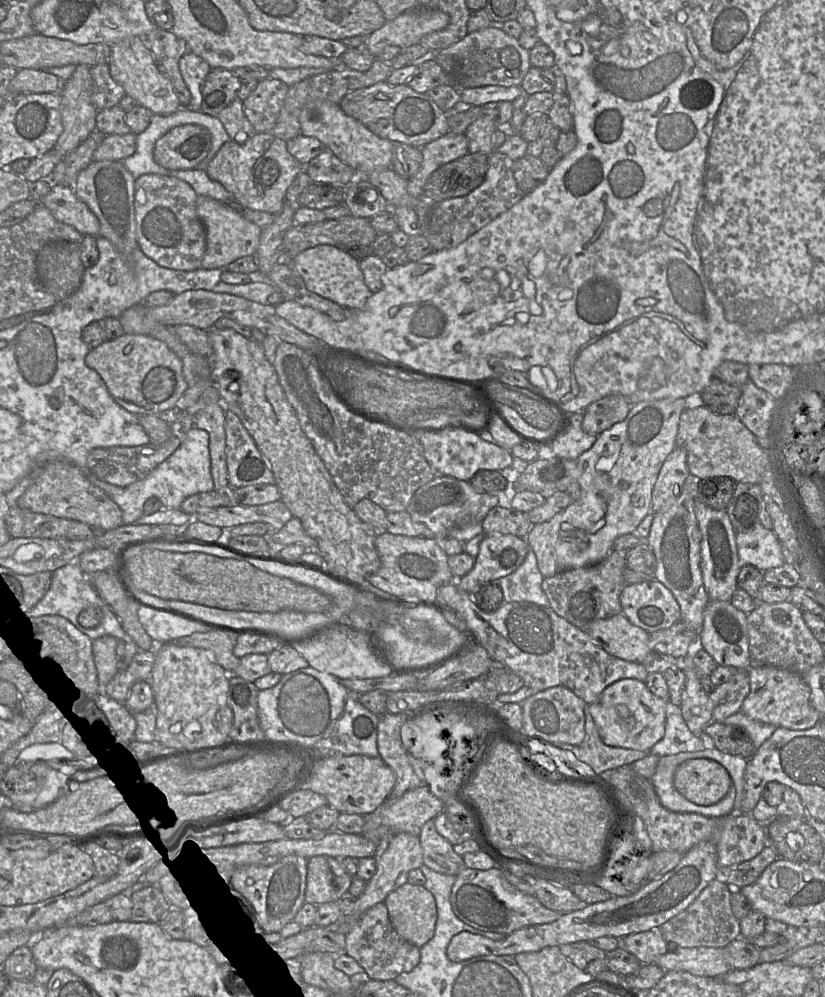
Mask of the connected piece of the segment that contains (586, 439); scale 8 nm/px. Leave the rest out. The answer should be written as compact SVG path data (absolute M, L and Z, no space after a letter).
M585 410L568 413L569 425L557 439L548 446L537 446L537 459L551 459L554 457L577 460L595 443L597 436L589 435L582 429L582 420Z

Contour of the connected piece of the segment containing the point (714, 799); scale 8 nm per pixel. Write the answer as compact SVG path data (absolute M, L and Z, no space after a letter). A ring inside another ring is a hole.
M706 758L681 763L674 773L673 783L683 797L700 806L718 803L732 787L728 770Z

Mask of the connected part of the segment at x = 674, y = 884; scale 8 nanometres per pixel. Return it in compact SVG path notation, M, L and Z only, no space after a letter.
M701 841L687 851L680 862L662 877L645 881L642 886L628 896L612 896L610 899L588 904L583 909L568 912L557 920L522 927L495 941L480 935L462 931L454 935L447 947L447 957L453 962L468 960L480 955L516 955L535 952L545 947L578 941L591 941L602 936L618 939L633 934L658 929L666 921L685 910L715 878L721 876L717 865L717 847L712 841Z

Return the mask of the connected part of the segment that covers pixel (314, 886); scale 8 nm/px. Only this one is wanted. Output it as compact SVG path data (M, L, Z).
M313 856L308 859L305 902L321 905L339 901L349 890L353 876L331 856Z

